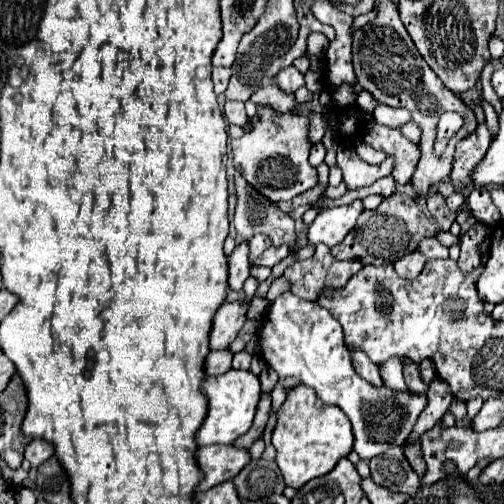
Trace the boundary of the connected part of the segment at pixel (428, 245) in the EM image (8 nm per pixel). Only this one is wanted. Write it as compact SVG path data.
M426 238L420 242L418 250L426 256L426 258L448 258L448 248L442 246L440 242L436 242L434 238Z

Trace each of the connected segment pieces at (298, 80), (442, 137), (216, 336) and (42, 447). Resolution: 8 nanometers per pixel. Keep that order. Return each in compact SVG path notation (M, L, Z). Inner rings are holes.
M288 66L282 72L278 72L278 86L284 92L296 92L300 86L304 86L304 74L298 72L296 66Z
M444 112L437 125L436 140L434 140L434 152L442 154L448 146L448 140L454 136L463 126L462 116L456 112Z
M244 300L224 302L220 306L220 310L214 316L214 324L212 324L212 332L210 332L212 350L228 348L232 344L232 340L238 336L238 332L244 328L244 324L248 320L248 308L250 308L250 304L246 304Z
M32 440L26 450L24 450L24 458L32 464L32 468L38 468L42 462L46 462L50 456L54 454L54 446L44 442L44 440Z

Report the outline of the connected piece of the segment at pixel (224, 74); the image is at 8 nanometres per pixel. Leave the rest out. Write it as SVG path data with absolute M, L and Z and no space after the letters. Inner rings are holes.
M212 68L212 82L214 82L214 92L220 96L226 86L228 86L228 80L232 76L232 70L230 68Z

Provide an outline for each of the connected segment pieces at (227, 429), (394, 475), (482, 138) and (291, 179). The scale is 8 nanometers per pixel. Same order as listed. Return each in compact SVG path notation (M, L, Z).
M230 370L220 376L208 376L202 384L202 392L208 398L208 414L196 434L198 446L232 444L238 436L248 432L262 394L260 378L256 374L252 374L250 370Z
M390 448L382 456L370 460L372 480L380 486L386 486L392 492L402 492L414 496L420 490L420 478L410 468L402 448Z
M480 124L468 138L458 142L454 154L454 168L450 174L454 192L462 194L462 190L468 186L470 172L474 172L474 168L482 162L482 156L486 154L488 146L490 146L490 132L486 124Z
M258 104L258 122L252 132L244 134L242 138L232 140L232 156L234 166L238 166L244 178L260 190L268 200L282 202L292 200L294 196L310 190L318 184L318 172L308 162L308 154L312 142L308 140L308 118L296 114L278 114L270 106Z

